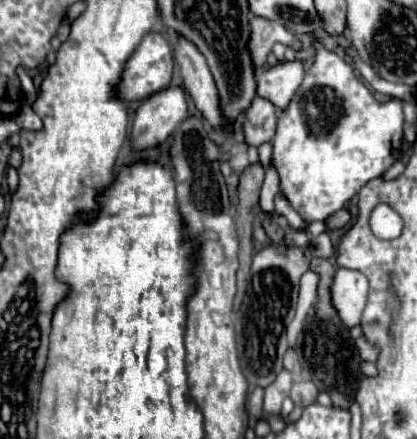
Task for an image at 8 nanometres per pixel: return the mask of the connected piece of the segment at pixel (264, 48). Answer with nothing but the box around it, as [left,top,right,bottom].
[248,17,302,69]

